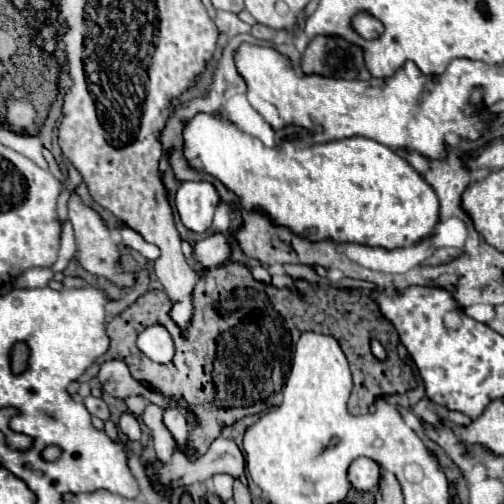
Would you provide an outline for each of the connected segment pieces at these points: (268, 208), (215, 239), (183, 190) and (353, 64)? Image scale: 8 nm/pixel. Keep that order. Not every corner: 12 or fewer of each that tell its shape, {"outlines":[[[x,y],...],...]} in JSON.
{"outlines":[[[211,113],[183,157],[309,241],[397,249],[439,223],[403,157],[275,147]],[[229,235],[195,245],[193,269],[213,269],[229,257]],[[181,183],[175,207],[183,225],[205,233],[219,205],[211,183]],[[339,35],[313,37],[305,73],[357,79],[363,49]]]}

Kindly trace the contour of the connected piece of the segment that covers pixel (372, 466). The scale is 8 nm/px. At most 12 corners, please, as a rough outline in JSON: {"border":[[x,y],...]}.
{"border":[[369,457],[349,465],[353,489],[369,491],[379,481],[379,465]]}

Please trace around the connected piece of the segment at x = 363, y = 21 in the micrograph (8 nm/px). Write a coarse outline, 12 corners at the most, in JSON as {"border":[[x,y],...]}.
{"border":[[357,15],[353,27],[365,39],[373,39],[383,25],[371,15]]}

